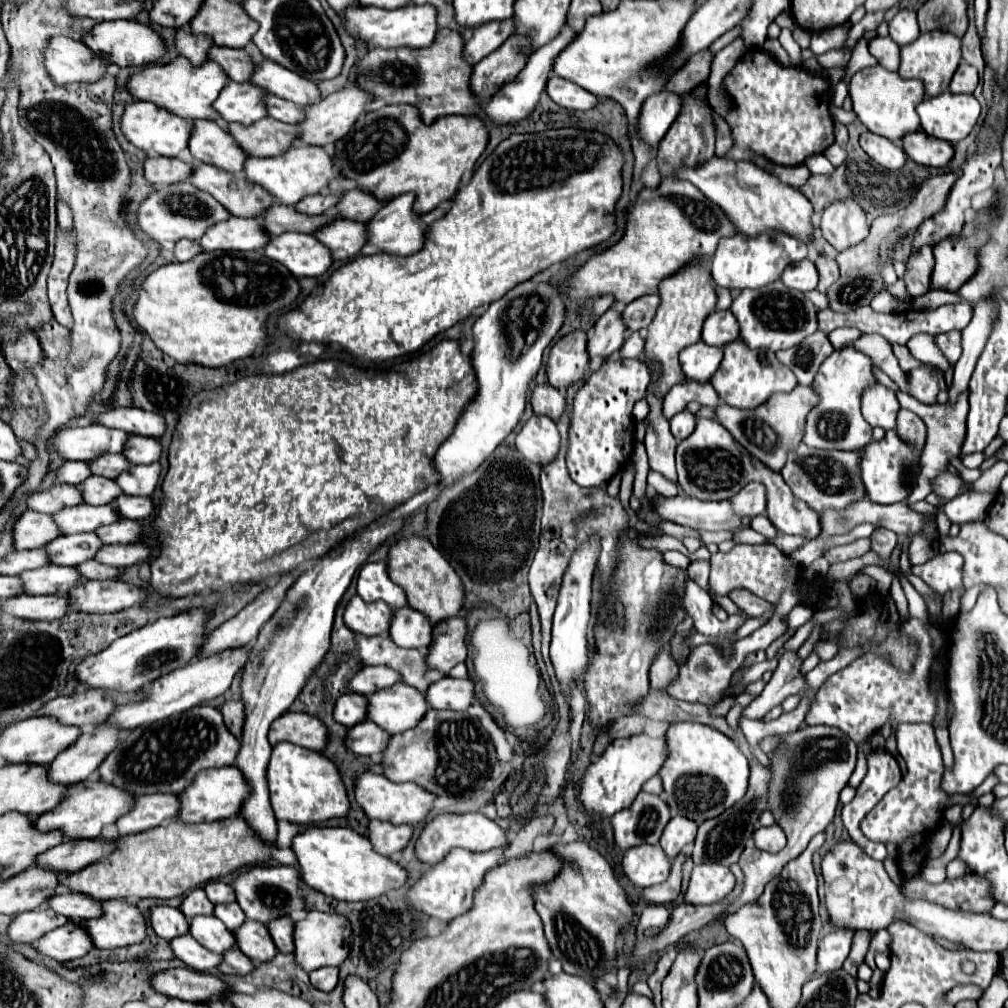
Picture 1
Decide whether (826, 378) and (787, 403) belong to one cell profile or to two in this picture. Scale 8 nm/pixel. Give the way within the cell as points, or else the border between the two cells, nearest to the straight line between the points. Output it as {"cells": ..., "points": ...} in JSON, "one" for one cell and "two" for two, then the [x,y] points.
{"cells":"two","points":[[802,441],[807,415],[815,406],[815,403],[818,403],[818,399],[815,397],[811,386]]}

